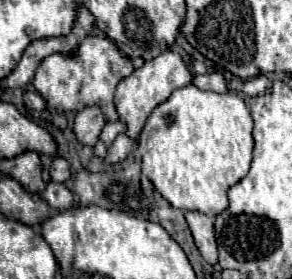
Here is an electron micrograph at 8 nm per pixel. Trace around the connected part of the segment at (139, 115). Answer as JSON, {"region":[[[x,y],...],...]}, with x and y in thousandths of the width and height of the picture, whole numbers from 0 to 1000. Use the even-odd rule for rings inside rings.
{"region":[[[568,179],[555,186],[548,201],[521,208],[514,222],[500,222],[486,244],[459,251],[438,280],[425,280],[404,315],[397,315],[397,394],[404,394],[404,416],[411,416],[411,437],[432,444],[432,487],[452,495],[452,502],[473,502],[493,444],[500,444],[500,423],[514,416],[514,401],[555,373],[603,315],[623,315],[637,301],[658,294],[658,265],[644,258],[630,215],[616,208],[616,194],[589,186],[589,179]]]}

